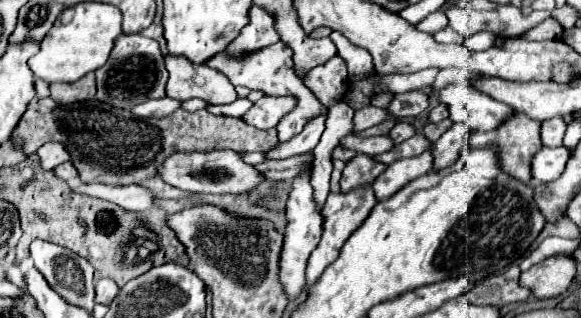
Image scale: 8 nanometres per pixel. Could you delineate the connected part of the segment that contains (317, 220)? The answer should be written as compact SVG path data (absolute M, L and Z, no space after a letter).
M309 173L293 179L293 191L287 201L287 227L283 233L283 247L279 255L279 283L289 301L295 301L305 285L305 263L321 239L321 211L313 203L313 189L309 185Z

